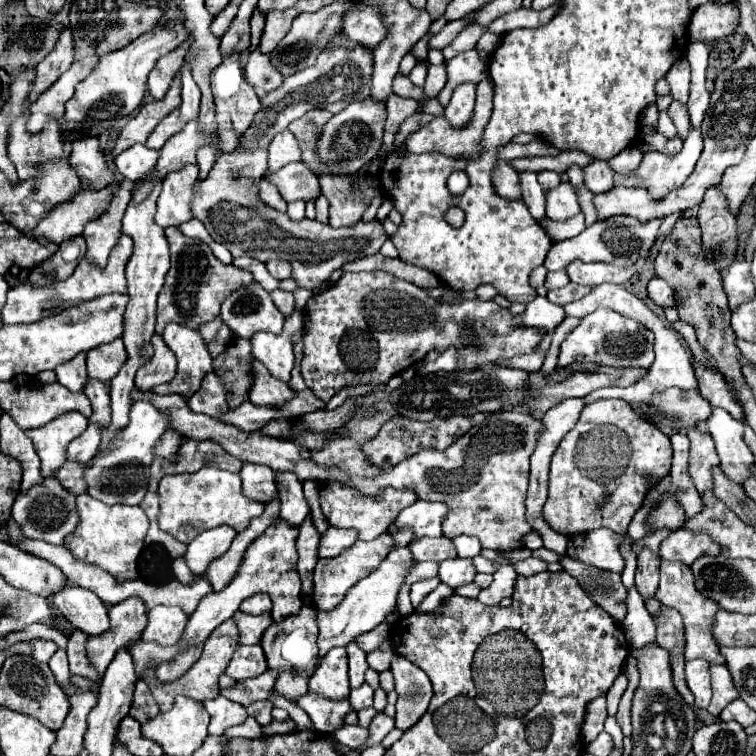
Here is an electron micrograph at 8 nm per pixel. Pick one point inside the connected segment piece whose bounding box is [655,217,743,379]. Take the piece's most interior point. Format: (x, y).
(701, 301)

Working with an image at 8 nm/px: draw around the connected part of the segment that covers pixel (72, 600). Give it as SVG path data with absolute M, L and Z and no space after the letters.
M65 585L61 591L53 593L53 603L63 617L85 635L101 635L109 629L107 607L93 591L85 587Z

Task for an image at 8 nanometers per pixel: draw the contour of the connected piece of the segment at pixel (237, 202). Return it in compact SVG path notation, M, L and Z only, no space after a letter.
M259 149L259 151L233 151L233 153L217 155L217 161L215 161L213 169L209 171L209 175L205 179L195 181L193 199L191 199L191 213L193 213L195 219L203 221L203 225L213 235L213 239L223 243L233 253L233 257L249 255L249 257L255 257L263 263L267 263L269 259L281 257L281 259L293 263L293 279L297 283L301 283L303 287L313 289L319 283L329 281L329 277L337 269L341 269L347 261L355 261L355 259L373 255L387 241L387 233L385 233L385 229L379 221L371 221L371 223L361 221L361 223L357 223L355 227L349 227L349 229L347 227L331 229L329 225L323 225L319 221L309 221L309 219L303 219L303 221L295 223L287 217L287 213L273 211L257 195L259 181L261 181L265 171L267 171L267 151L263 151L263 149Z

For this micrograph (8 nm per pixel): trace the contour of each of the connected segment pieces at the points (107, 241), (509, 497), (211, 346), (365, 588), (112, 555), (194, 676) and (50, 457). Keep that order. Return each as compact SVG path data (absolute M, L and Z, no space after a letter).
M123 179L119 191L115 191L113 195L107 215L101 215L101 219L93 219L85 226L82 236L86 242L86 253L97 265L107 265L107 257L121 237L121 219L131 201L133 187L133 181Z
M525 411L491 413L481 425L471 427L451 447L437 451L419 451L395 467L389 467L375 477L351 477L349 485L363 497L377 499L387 487L409 489L423 501L441 501L449 507L443 521L443 535L475 535L483 549L513 551L521 549L521 539L531 533L525 519L525 497L529 481L529 455L535 449L535 439L543 431L541 421Z
M221 325L221 329L217 331L217 335L207 343L207 349L209 349L209 355L215 359L217 355L221 355L227 347L229 347L229 343L231 343L231 339L233 339L233 331L227 327L227 325Z
M385 559L371 575L363 577L355 587L351 587L351 591L347 593L343 603L339 603L339 607L335 607L333 611L319 611L317 613L317 625L319 625L317 645L321 653L319 657L323 657L331 647L345 647L349 641L355 641L361 633L367 633L375 629L379 623L383 623L387 615L395 611L397 593L405 583L405 577L409 575L409 571L411 567L391 563Z
M89 493L77 497L79 507L79 527L67 537L65 547L79 559L87 559L87 563L95 563L111 571L111 575L119 575L119 579L135 579L137 573L137 559L143 549L143 537L149 529L149 519L141 507L129 505L105 505L93 499Z
M231 617L231 619L227 619L225 623L221 623L221 625L209 635L207 643L205 643L205 647L203 647L203 653L201 653L201 657L199 657L199 661L197 661L181 679L171 681L171 683L159 683L159 681L155 679L155 671L151 671L151 675L147 675L147 683L149 683L151 691L153 691L155 701L157 701L159 707L161 707L161 711L169 711L169 709L173 707L177 695L185 695L185 697L189 697L189 699L193 699L193 701L199 701L199 703L205 701L205 699L215 699L215 697L219 695L219 685L217 685L219 675L225 671L227 663L231 661L231 655L235 653L237 645L239 645L239 629L237 629L235 619Z
M77 411L61 415L59 419L53 419L51 423L27 431L27 437L31 437L35 451L41 459L41 475L53 477L59 467L67 461L67 445L79 437L87 429L87 419L79 415Z

